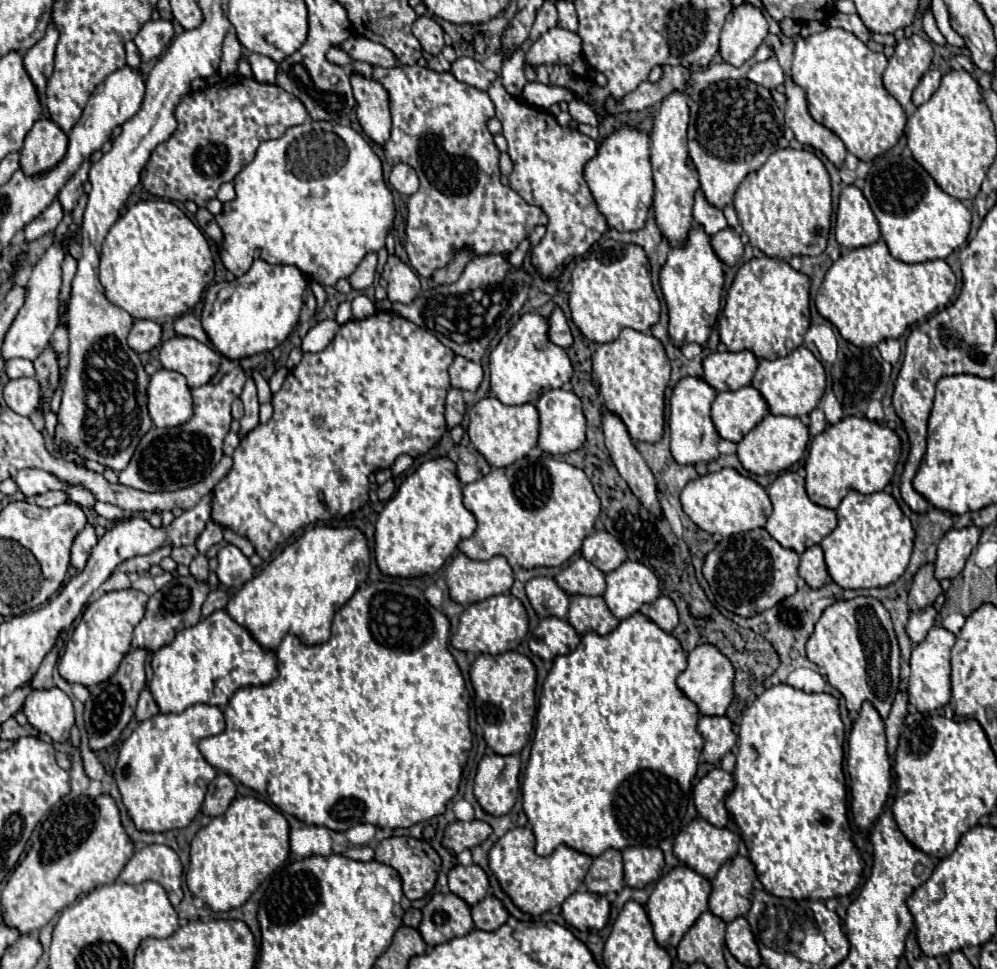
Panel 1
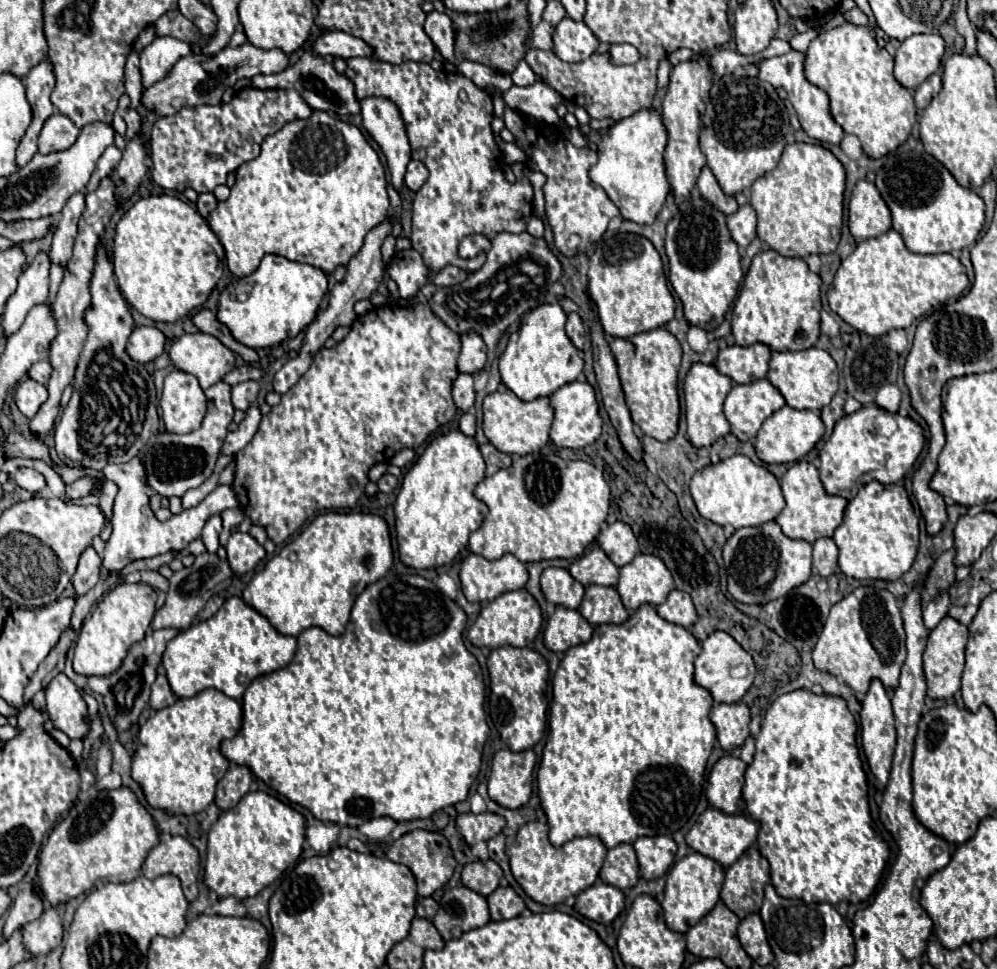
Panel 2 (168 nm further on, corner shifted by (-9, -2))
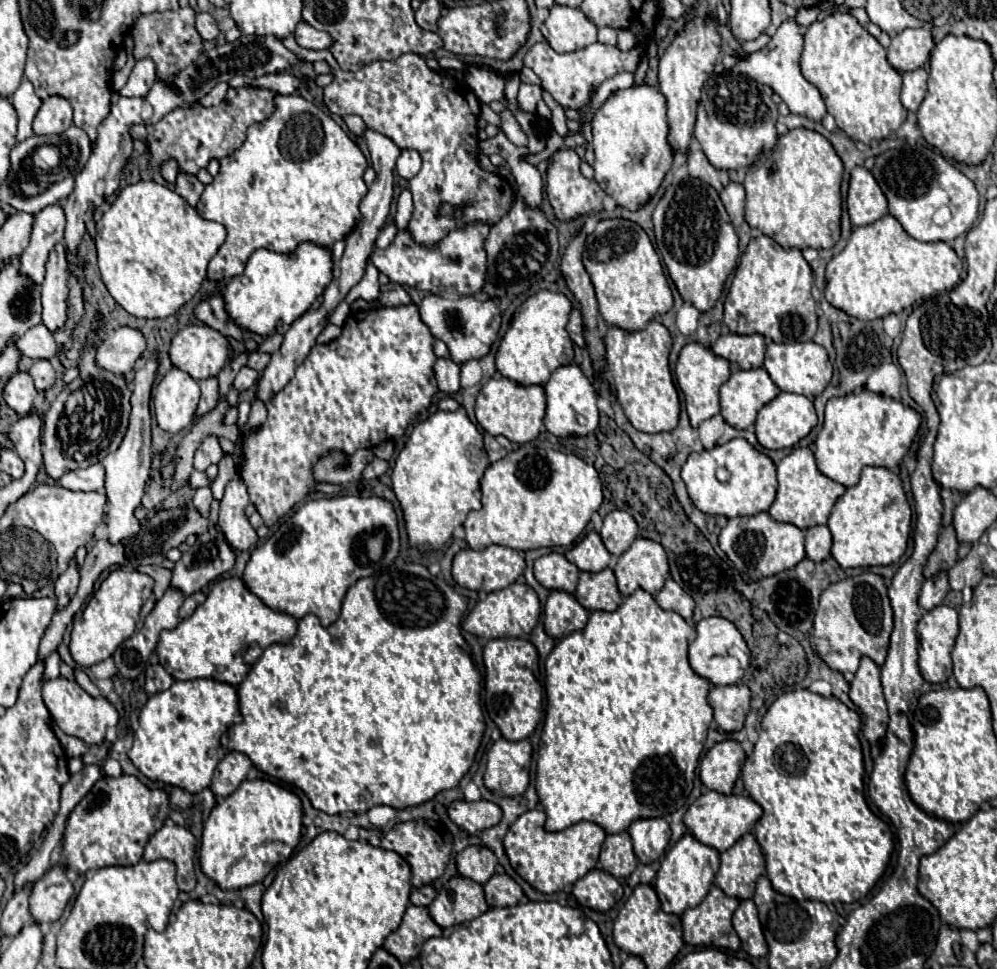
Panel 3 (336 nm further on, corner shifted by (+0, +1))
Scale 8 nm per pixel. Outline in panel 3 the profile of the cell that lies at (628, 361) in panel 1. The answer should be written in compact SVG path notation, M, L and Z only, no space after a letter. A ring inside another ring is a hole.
M651 321L643 331L623 331L609 327L605 335L607 367L617 389L617 401L631 425L643 433L663 433L675 429L679 421L679 397L669 371L671 335L665 325Z

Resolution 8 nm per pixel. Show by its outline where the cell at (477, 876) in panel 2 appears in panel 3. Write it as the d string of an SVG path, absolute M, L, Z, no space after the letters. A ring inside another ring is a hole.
M483 845L467 847L457 855L459 875L473 879L479 885L489 881L489 877L495 873L495 867L497 867L497 857Z

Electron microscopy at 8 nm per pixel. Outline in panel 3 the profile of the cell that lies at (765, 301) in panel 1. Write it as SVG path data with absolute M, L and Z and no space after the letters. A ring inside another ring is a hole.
M755 237L747 245L745 253L741 255L739 267L735 271L733 283L729 287L727 299L725 299L725 325L735 335L753 335L759 333L775 343L797 343L797 341L811 341L817 331L817 313L815 313L815 301L811 297L811 285L813 285L813 273L807 261L803 259L799 249L783 249L779 247L771 237Z

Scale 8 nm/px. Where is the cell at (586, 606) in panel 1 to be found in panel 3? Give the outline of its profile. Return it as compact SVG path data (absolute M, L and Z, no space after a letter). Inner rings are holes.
M603 569L601 573L581 573L575 599L587 611L615 611L621 605L621 595L613 571Z

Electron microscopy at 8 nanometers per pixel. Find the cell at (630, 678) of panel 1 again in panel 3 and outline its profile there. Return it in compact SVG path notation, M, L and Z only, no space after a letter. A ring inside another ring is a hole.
M637 589L633 595L629 595L617 611L593 611L589 615L589 621L583 631L575 631L563 639L557 641L555 649L549 653L545 661L545 693L547 693L547 711L545 711L545 723L539 743L539 759L537 759L537 771L535 771L535 789L539 795L539 801L547 813L545 829L549 833L563 831L579 821L591 821L605 829L607 835L627 831L627 827L637 819L659 819L669 817L677 809L683 807L687 801L691 789L693 789L693 777L695 767L699 761L699 755L703 751L703 743L707 739L707 729L713 721L713 711L707 703L709 695L709 681L695 675L695 671L689 667L687 661L687 647L689 637L695 637L695 629L685 623L683 617L679 617L673 611L663 611L655 599L643 591Z

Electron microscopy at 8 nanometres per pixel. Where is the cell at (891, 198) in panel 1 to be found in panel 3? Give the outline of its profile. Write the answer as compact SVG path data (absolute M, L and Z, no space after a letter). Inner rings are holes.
M903 145L889 149L875 159L871 173L887 197L889 215L917 241L951 243L955 237L967 233L979 215L979 193L975 185L931 147Z

